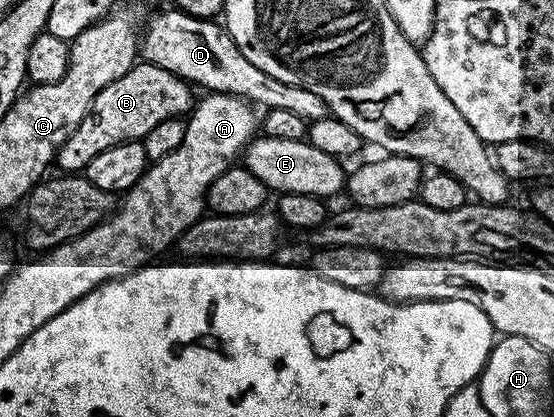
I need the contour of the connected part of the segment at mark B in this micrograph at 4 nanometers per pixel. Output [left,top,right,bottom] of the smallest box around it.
[56,61,195,173]

